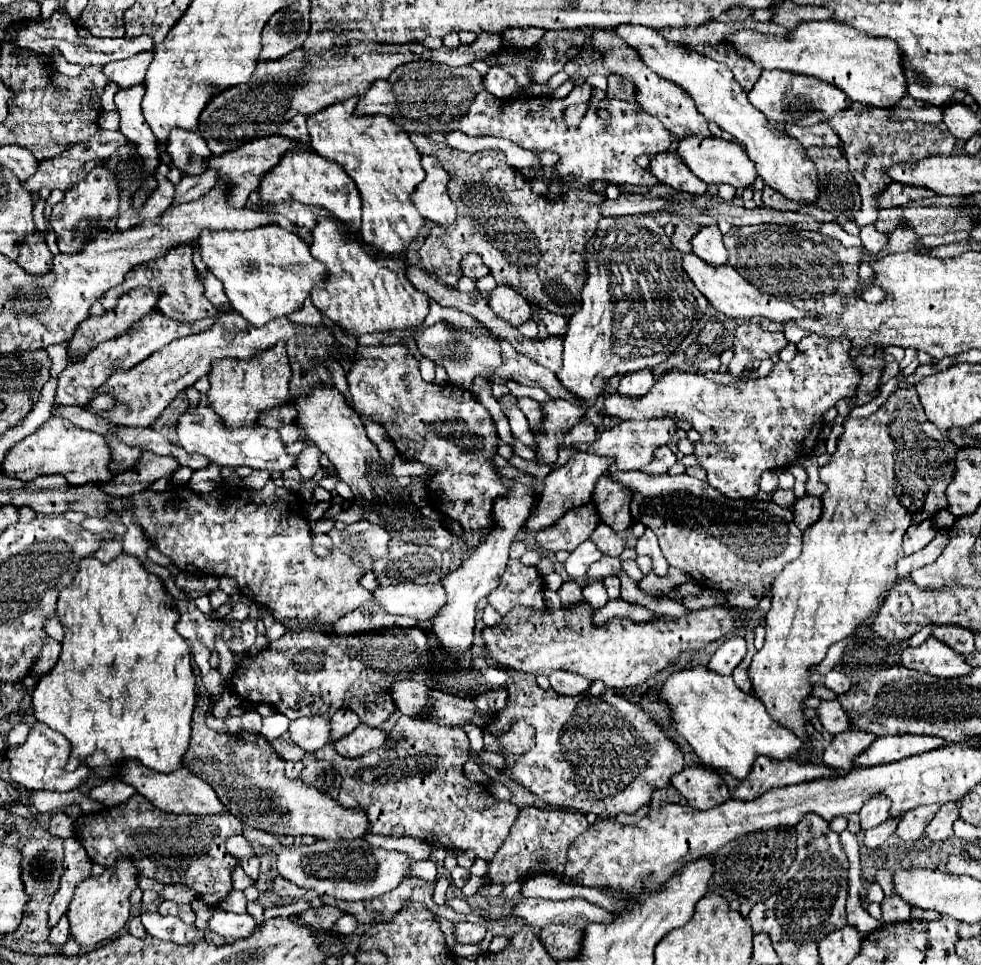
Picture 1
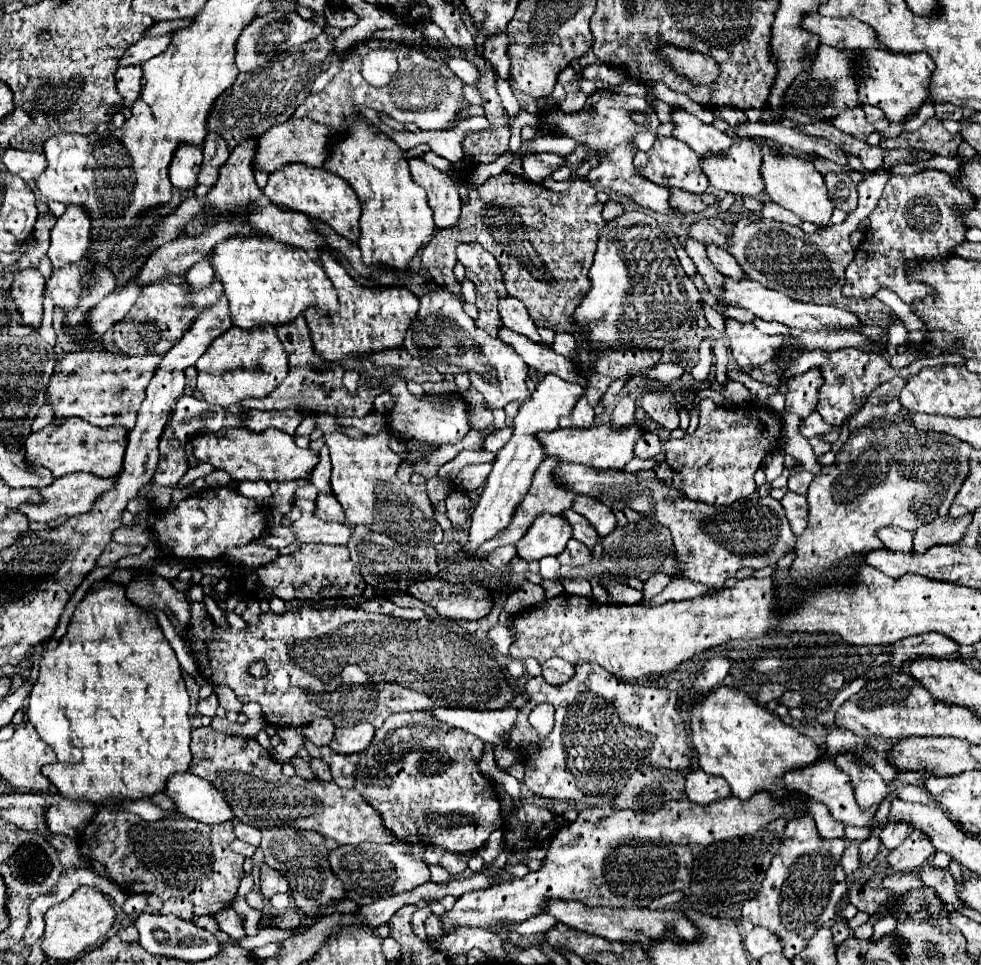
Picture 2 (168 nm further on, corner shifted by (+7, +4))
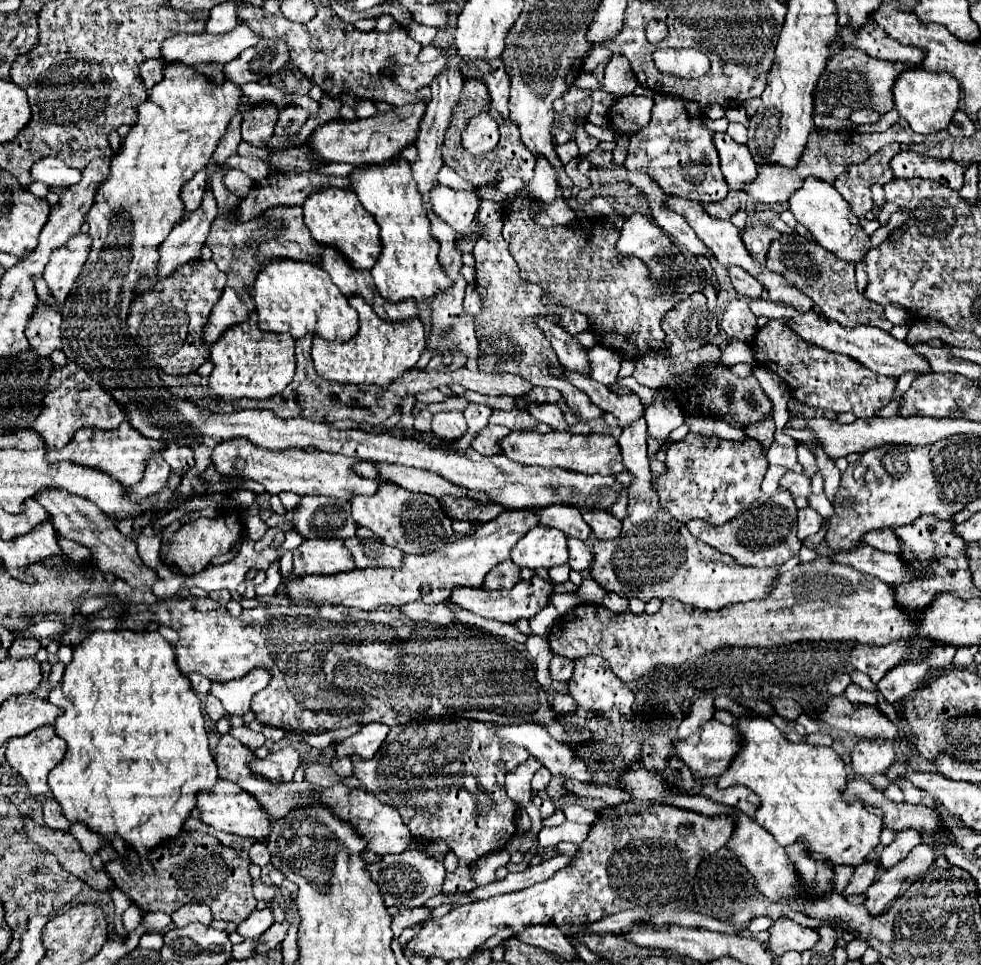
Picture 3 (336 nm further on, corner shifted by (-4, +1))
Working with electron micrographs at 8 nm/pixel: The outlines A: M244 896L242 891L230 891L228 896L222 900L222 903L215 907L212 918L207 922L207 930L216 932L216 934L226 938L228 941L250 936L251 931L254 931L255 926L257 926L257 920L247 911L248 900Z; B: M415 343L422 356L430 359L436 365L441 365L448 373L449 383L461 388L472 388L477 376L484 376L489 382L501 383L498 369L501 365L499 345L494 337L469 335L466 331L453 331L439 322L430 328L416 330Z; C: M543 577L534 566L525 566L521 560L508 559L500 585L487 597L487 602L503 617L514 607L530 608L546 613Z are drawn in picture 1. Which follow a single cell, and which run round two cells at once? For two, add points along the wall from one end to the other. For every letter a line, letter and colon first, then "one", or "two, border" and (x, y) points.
A: two, border (215, 909), (219, 908), (238, 913), (246, 911)
B: one
C: one

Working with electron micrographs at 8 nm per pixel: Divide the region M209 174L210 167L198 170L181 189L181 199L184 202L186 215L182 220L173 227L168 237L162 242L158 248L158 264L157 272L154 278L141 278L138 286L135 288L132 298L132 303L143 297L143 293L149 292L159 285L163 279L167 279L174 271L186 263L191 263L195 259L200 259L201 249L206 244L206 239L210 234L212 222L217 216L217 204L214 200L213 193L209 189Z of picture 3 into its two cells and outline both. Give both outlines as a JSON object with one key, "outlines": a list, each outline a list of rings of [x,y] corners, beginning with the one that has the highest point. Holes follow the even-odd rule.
{"outlines":[[[[210,167],[198,170],[181,189],[181,199],[185,212],[194,212],[200,207],[203,196],[209,188]]],[[[208,188],[203,196],[200,207],[194,212],[186,213],[184,218],[173,227],[168,237],[162,242],[161,247],[158,248],[158,264],[157,272],[154,278],[141,278],[138,282],[138,286],[135,288],[132,298],[132,303],[143,297],[143,293],[149,292],[154,289],[156,285],[159,285],[163,279],[167,279],[170,275],[174,274],[174,271],[186,263],[191,263],[195,259],[200,259],[201,249],[206,244],[206,239],[210,234],[212,222],[217,216],[217,204],[214,200],[211,189]]]]}

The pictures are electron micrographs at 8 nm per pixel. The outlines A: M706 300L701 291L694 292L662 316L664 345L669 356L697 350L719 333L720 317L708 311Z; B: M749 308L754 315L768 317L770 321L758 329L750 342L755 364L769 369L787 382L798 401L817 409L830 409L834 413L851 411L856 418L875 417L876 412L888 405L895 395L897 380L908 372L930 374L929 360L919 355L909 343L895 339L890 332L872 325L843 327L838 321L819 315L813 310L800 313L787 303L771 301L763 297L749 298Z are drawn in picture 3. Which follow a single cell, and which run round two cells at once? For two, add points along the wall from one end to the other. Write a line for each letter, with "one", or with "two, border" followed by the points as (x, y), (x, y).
A: one
B: two, border (770, 320), (784, 319), (808, 342), (847, 354), (869, 370), (896, 380)

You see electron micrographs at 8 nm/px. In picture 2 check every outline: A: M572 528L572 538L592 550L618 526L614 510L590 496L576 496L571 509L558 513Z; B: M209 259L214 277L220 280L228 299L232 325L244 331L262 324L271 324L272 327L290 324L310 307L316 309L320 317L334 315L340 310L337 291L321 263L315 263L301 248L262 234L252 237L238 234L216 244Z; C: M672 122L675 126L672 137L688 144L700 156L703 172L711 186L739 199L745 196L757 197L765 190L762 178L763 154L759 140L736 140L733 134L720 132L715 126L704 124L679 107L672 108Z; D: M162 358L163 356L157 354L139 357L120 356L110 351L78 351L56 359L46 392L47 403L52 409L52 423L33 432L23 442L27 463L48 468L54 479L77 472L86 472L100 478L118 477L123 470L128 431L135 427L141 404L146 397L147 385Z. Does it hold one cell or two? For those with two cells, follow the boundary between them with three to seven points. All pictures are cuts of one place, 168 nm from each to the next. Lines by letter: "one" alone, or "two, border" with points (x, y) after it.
A: two, border (571, 509), (579, 513), (598, 533), (600, 538)
B: one
C: two, border (735, 139), (731, 146), (720, 154), (701, 159)
D: two, border (51, 423), (57, 425), (64, 419), (74, 416), (96, 426), (121, 424), (128, 430)

